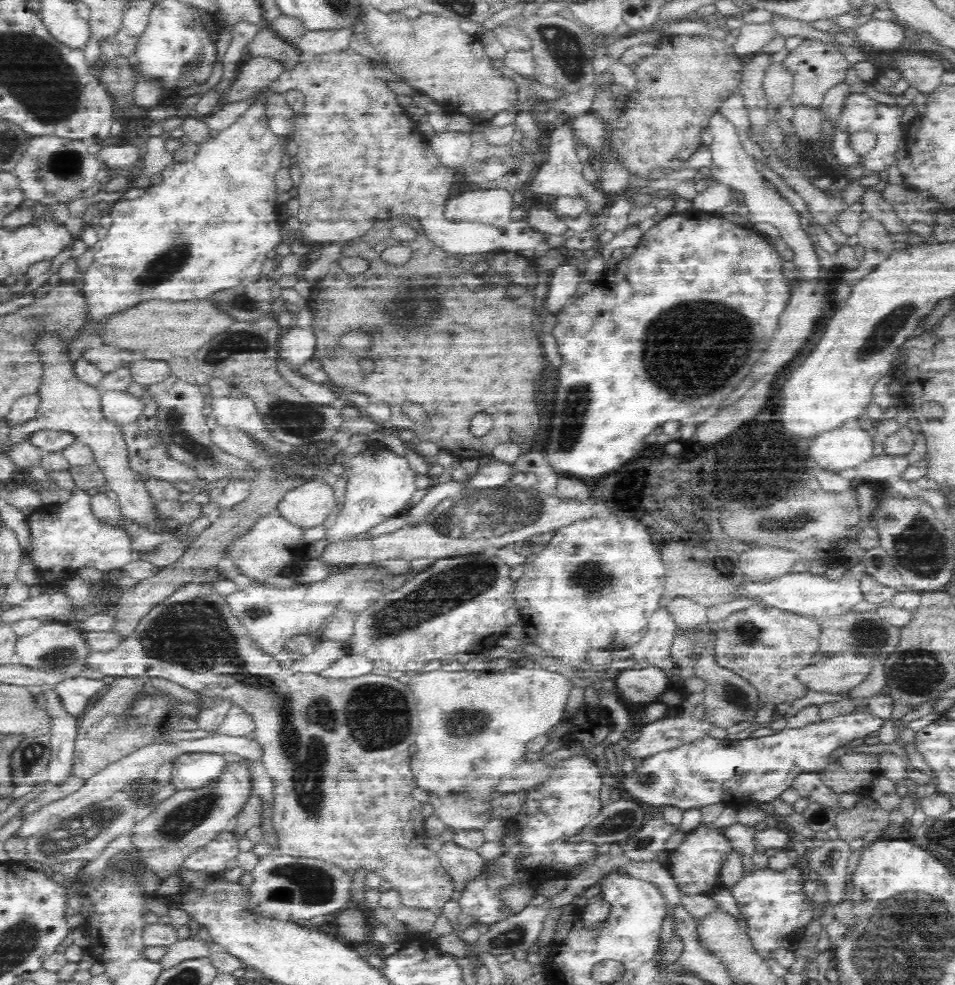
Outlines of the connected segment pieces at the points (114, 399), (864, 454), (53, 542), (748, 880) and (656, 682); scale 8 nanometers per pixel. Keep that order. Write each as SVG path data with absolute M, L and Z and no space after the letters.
M126 391L105 392L100 400L102 416L119 427L135 422L145 405L140 398Z
M845 425L818 436L808 448L808 460L828 474L851 475L873 457L872 433L859 426Z
M68 470L50 471L49 475L60 488L69 490L71 494L62 504L58 504L57 510L52 506L48 512L36 512L26 519L32 540L30 561L43 574L44 581L62 582L83 566L94 566L106 575L111 570L124 569L134 559L133 532L122 524L96 516L92 509L92 493L77 488Z
M796 864L790 868L786 868L786 870L782 872L776 872L767 867L766 870L754 869L753 872L744 876L740 882L731 888L737 906L746 918L749 928L749 939L759 956L771 959L771 952L774 947L780 945L780 938L784 938L785 936L785 938L791 940L799 939L803 934L806 924L808 924L814 916L820 916L820 914L822 914L822 911L816 910L816 908L810 905L810 901L805 896L802 889L804 878L805 874Z
M654 666L642 670L622 670L615 673L613 678L614 691L626 704L654 702L672 685L671 672Z

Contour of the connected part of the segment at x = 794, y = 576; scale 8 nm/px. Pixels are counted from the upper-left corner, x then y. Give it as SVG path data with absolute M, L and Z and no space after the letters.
M862 564L847 570L838 581L828 579L824 574L810 574L810 572L796 572L780 576L771 581L755 581L743 578L736 586L733 600L756 600L770 608L778 608L784 612L796 612L800 616L834 616L847 612L849 608L864 600L860 583L864 578Z

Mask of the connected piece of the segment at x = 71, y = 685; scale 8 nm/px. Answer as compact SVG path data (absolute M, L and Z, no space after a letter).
M72 676L52 689L58 695L59 704L65 714L79 720L88 710L90 700L106 688L106 681L101 677L90 679L86 676Z

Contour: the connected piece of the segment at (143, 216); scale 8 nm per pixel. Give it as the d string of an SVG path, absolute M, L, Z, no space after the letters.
M264 99L253 103L248 110L246 110L233 124L226 129L221 130L214 138L209 138L206 142L199 145L199 151L194 160L190 162L174 163L164 170L162 175L162 182L157 186L152 185L147 188L147 192L140 198L128 200L120 198L114 203L114 206L108 210L112 223L108 230L103 232L104 237L90 248L93 252L92 266L88 268L84 280L82 294L85 297L87 304L87 312L90 317L90 326L92 326L92 333L96 334L99 322L102 316L108 316L120 308L128 308L140 302L140 300L172 300L172 302L180 302L180 300L200 300L206 298L208 294L216 292L216 290L226 290L227 288L234 288L234 286L246 286L256 282L261 278L262 266L264 260L268 258L268 250L274 250L281 242L280 226L277 223L277 205L276 196L279 191L275 184L276 173L282 169L282 159L286 155L282 153L282 141L278 138L269 127L267 123L266 113L264 113Z

